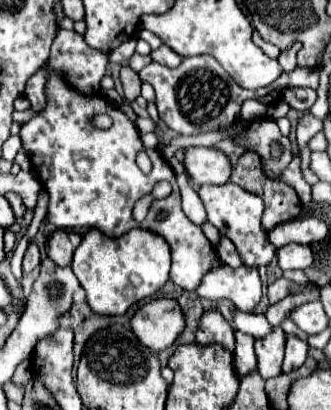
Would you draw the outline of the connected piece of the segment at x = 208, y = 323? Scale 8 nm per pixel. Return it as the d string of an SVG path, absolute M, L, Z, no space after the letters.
M217 310L203 312L199 328L195 330L195 340L197 344L219 344L231 352L235 350L233 328Z

